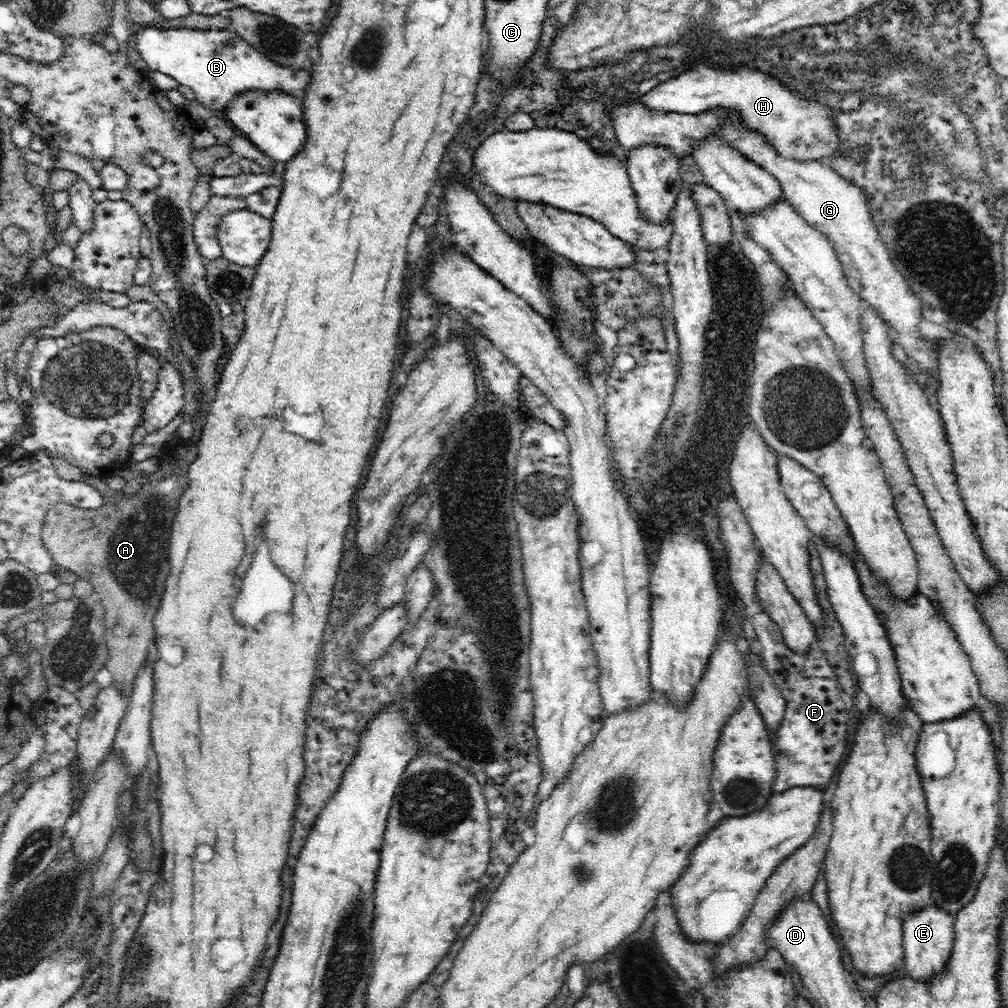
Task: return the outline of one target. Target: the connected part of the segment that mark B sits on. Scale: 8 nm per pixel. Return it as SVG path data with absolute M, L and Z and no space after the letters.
M148 25L134 37L136 48L147 63L148 72L162 72L179 84L188 86L195 94L194 100L219 114L238 93L280 89L302 99L310 82L310 64L300 70L280 66L231 29L175 29Z

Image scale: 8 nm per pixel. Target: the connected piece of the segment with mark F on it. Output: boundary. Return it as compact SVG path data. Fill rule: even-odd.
M752 606L752 610L756 614L746 618L755 631L763 667L786 701L785 720L772 737L777 770L774 790L825 786L846 754L846 706L840 698L842 689L838 677L816 643L805 653L796 653L784 643L778 625L761 606Z

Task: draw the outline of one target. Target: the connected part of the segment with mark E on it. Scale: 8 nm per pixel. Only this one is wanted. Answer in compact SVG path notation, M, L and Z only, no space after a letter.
M934 902L904 917L902 930L905 967L912 978L927 981L943 972L953 949L954 921L955 915L941 909Z

